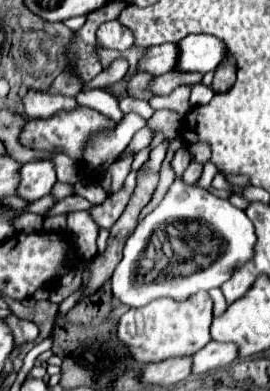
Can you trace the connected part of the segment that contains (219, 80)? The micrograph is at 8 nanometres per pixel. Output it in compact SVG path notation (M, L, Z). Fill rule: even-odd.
M227 53L221 59L221 65L215 69L215 77L211 83L211 89L215 93L225 93L227 89L231 89L231 85L235 83L235 65L229 63Z

